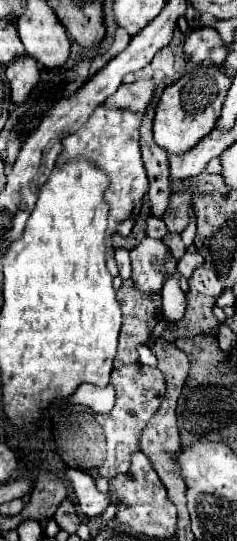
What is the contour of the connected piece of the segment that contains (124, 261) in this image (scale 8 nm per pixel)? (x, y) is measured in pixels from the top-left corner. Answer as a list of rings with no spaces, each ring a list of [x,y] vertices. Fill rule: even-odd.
[[[120,248],[114,258],[116,258],[120,274],[130,274],[130,256],[128,256],[128,252],[124,248]]]

